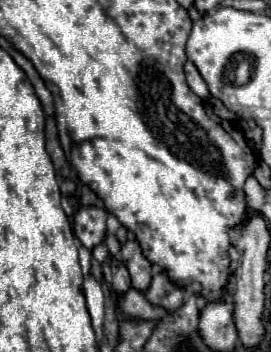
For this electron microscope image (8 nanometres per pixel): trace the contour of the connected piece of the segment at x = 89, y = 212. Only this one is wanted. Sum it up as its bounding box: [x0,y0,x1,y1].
[74,206,108,250]

